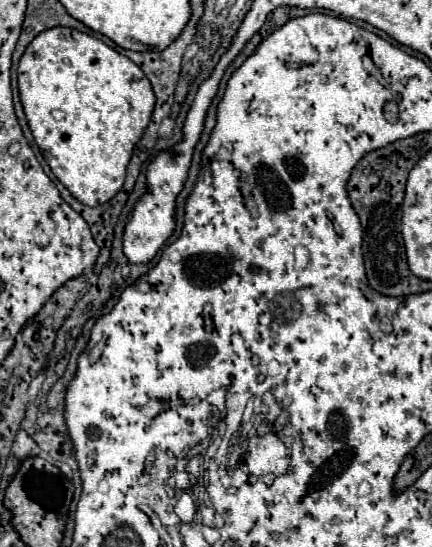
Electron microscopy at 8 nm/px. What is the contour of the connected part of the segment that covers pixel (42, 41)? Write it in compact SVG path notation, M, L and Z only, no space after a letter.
M52 27L26 47L18 65L18 91L32 135L52 173L80 203L88 207L108 203L124 185L132 149L144 135L156 103L152 85L142 69L88 33Z

